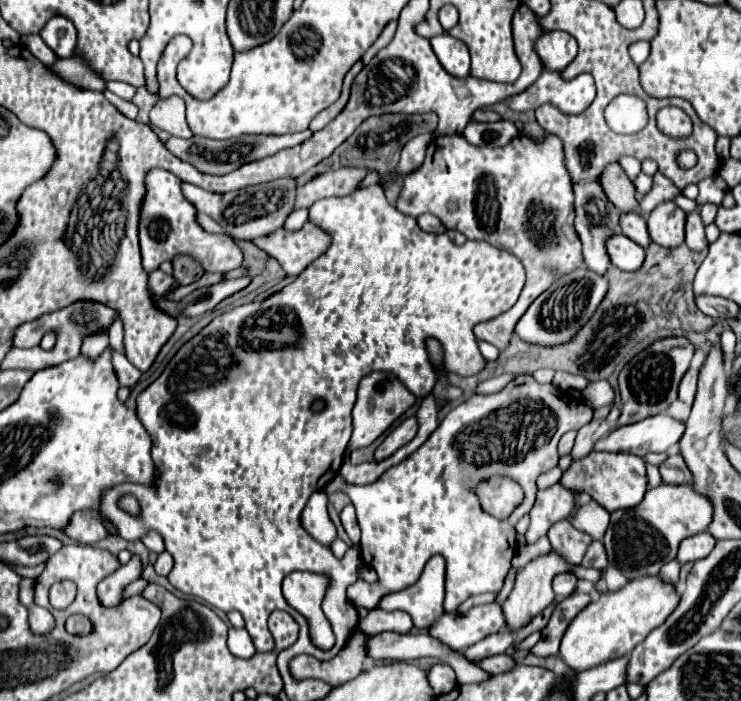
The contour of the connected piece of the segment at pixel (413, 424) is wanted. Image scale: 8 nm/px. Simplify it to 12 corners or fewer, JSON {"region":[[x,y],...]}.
{"region":[[416,416],[384,438],[374,458],[384,460],[416,436]]}

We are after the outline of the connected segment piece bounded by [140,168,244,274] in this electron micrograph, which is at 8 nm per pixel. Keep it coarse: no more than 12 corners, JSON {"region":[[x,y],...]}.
{"region":[[150,170],[142,266],[192,256],[206,272],[242,266],[226,234],[206,232],[182,182]]}

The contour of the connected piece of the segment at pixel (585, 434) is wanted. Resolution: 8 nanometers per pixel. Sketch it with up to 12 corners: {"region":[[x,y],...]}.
{"region":[[592,420],[578,430],[572,458],[580,460],[610,432],[606,420]]}

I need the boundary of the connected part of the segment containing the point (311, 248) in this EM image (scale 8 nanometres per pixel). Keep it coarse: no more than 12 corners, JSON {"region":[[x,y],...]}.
{"region":[[306,222],[298,232],[254,240],[288,276],[298,276],[330,236]]}

